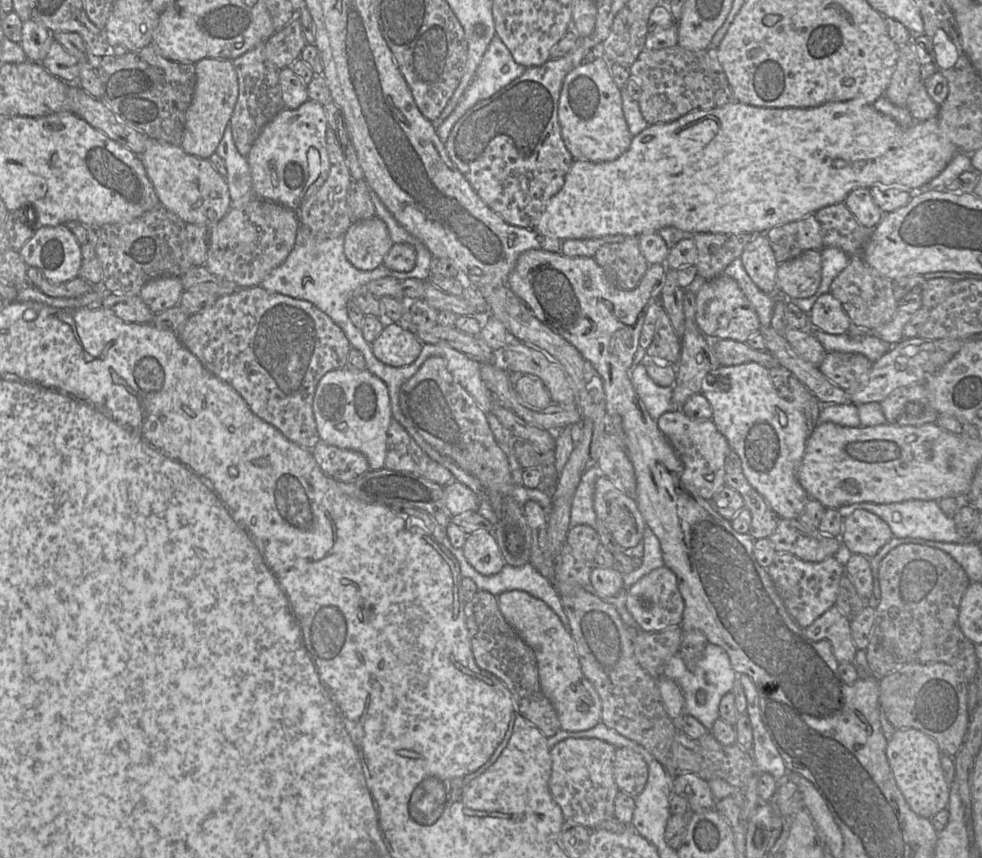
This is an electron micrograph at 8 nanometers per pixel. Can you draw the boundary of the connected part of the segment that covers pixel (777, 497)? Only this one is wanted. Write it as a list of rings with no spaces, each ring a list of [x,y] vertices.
[[[756,362],[720,366],[702,380],[701,393],[712,408],[712,421],[739,456],[744,476],[780,519],[798,519],[809,500],[797,477],[808,439],[800,406],[785,401],[773,386],[769,370]]]

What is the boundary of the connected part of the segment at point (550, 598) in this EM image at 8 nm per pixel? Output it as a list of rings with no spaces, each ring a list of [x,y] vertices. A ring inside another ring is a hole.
[[[437,524],[436,529],[432,534],[438,539],[439,543],[443,544],[457,559],[460,565],[461,575],[472,579],[477,585],[478,590],[487,591],[495,596],[499,596],[501,593],[512,590],[522,590],[530,595],[542,600],[545,602],[559,617],[563,626],[571,634],[571,628],[569,620],[563,610],[560,596],[556,591],[554,585],[546,579],[542,574],[540,574],[530,563],[525,564],[521,567],[514,567],[508,564],[505,564],[500,572],[495,575],[485,576],[477,572],[471,564],[467,561],[462,548],[455,548],[451,545],[449,538],[446,534],[446,527],[442,527]]]

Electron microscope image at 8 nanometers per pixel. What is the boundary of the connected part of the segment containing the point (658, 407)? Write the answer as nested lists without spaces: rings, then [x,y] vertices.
[[[639,364],[634,368],[632,367],[630,380],[649,415],[655,421],[665,412],[674,409],[672,387],[657,385],[648,376],[644,364]]]

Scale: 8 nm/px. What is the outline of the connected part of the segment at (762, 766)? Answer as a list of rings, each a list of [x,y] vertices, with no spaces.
[[[741,674],[738,677],[745,693],[746,713],[753,729],[751,755],[756,765],[756,772],[758,774],[769,773],[778,783],[788,780],[784,760],[775,748],[765,727],[757,688],[749,676]]]

